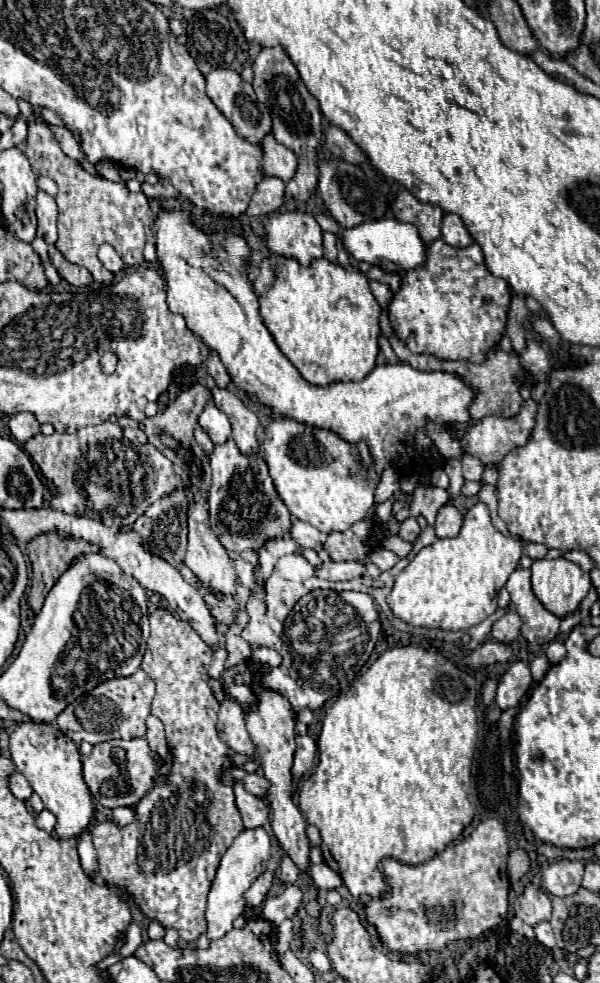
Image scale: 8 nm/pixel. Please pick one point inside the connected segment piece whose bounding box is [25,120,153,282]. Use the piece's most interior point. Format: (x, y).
(92, 210)

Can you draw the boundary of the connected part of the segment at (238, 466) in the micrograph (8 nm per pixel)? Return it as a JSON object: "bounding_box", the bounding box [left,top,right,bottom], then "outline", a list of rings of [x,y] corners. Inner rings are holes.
{"bounding_box":[207,440,291,550],"outline":[[[228,440],[223,444],[217,444],[209,458],[213,468],[213,484],[207,500],[209,520],[215,536],[227,550],[257,550],[265,540],[289,534],[291,514],[281,502],[261,458],[259,466],[251,470],[251,460],[247,456],[241,456],[235,443]]]}

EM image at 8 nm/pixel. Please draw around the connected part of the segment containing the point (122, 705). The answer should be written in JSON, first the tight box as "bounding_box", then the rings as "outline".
{"bounding_box":[55,670,155,744],"outline":[[[137,670],[133,676],[107,680],[95,686],[91,692],[79,696],[57,716],[55,724],[75,744],[79,742],[101,744],[113,738],[123,738],[123,740],[145,738],[145,720],[151,714],[153,694],[155,694],[153,680],[143,670]]]}

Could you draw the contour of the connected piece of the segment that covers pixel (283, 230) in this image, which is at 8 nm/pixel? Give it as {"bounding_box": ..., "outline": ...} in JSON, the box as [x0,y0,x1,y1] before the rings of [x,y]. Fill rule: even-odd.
{"bounding_box":[265,212,323,266],"outline":[[[279,212],[265,222],[267,246],[273,254],[295,258],[299,264],[309,266],[311,260],[323,256],[321,234],[323,230],[311,214]]]}

